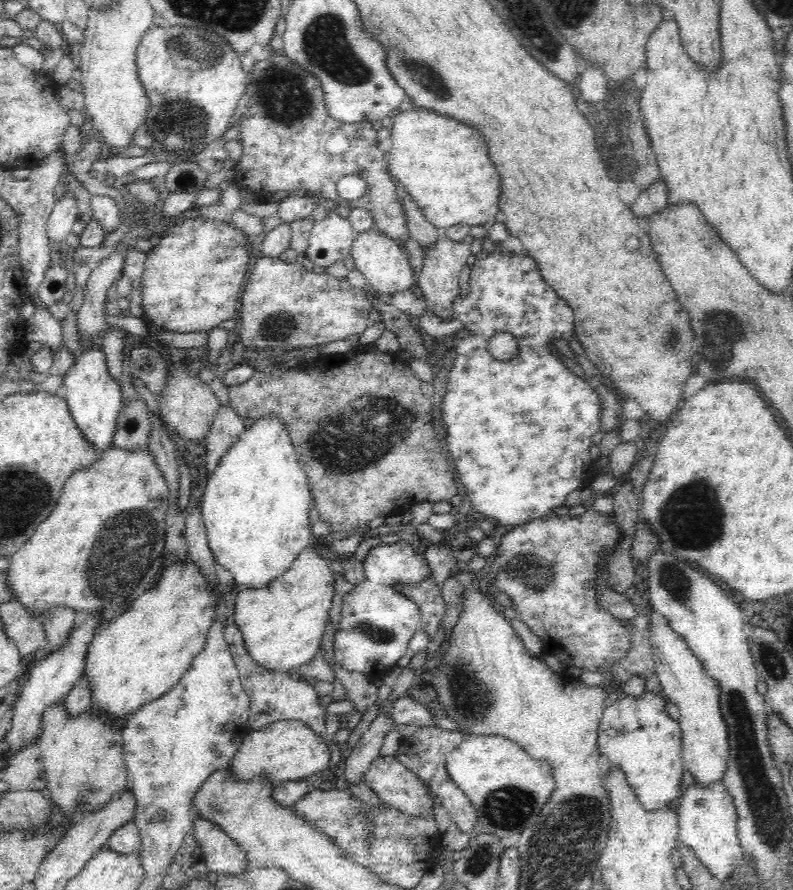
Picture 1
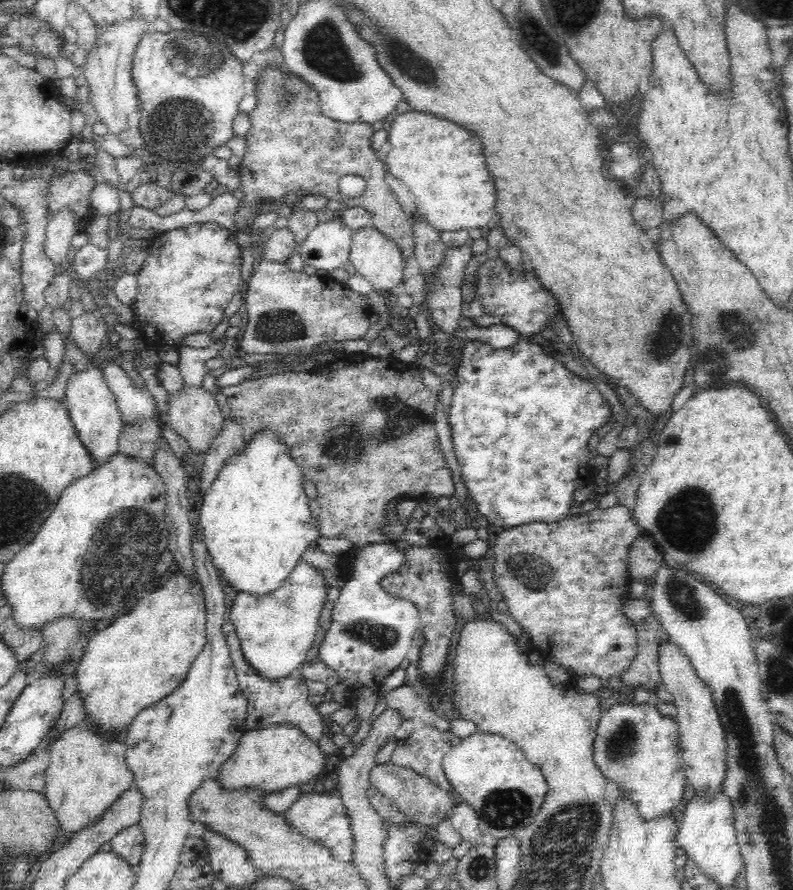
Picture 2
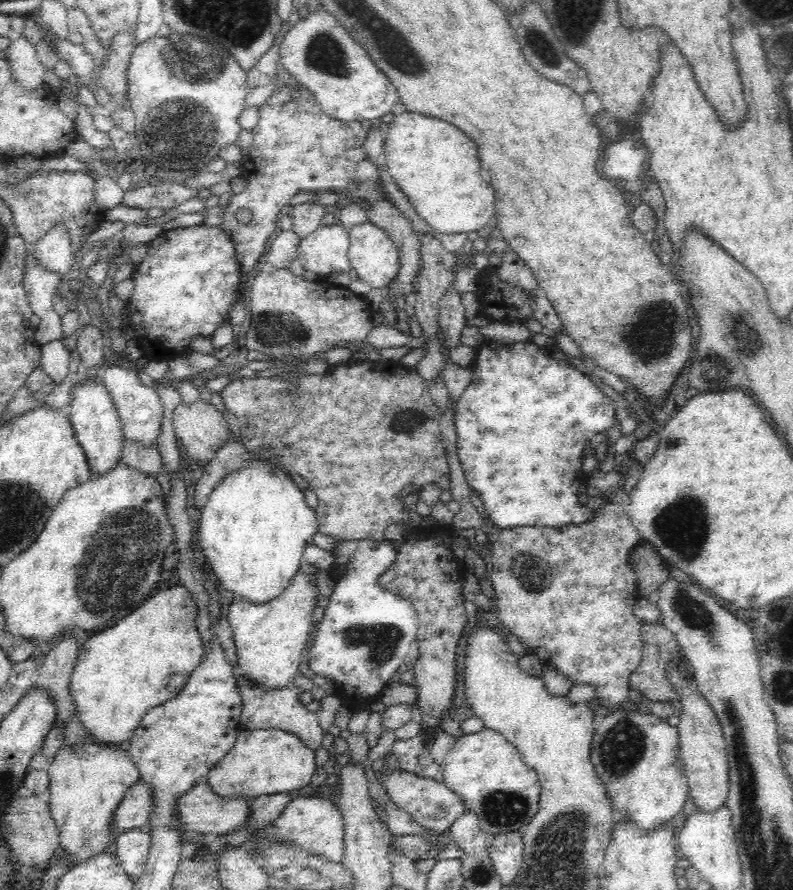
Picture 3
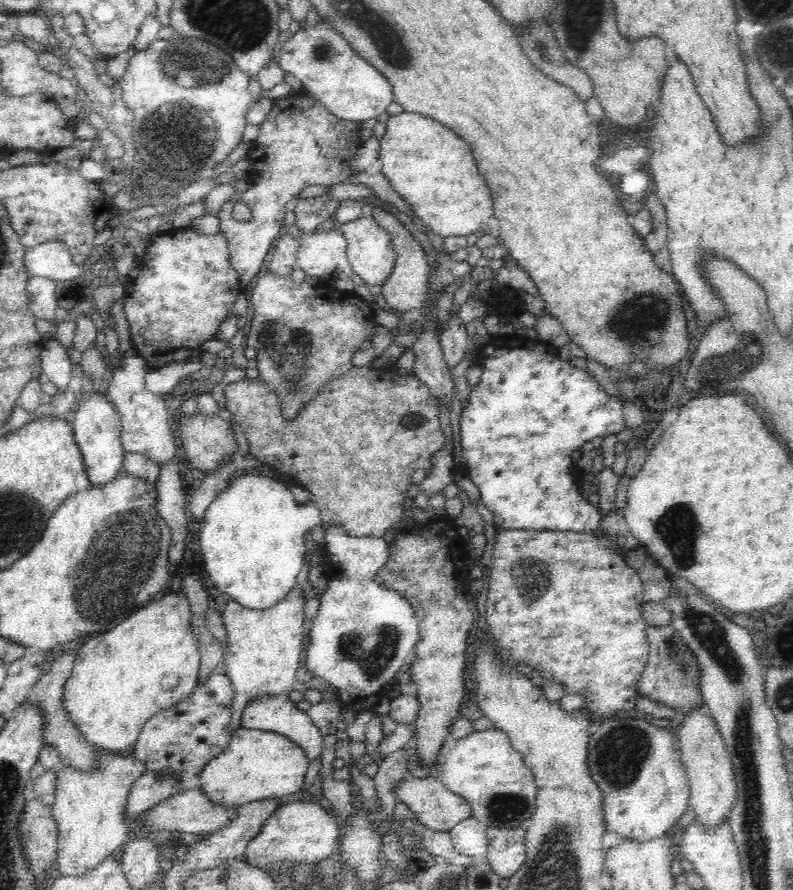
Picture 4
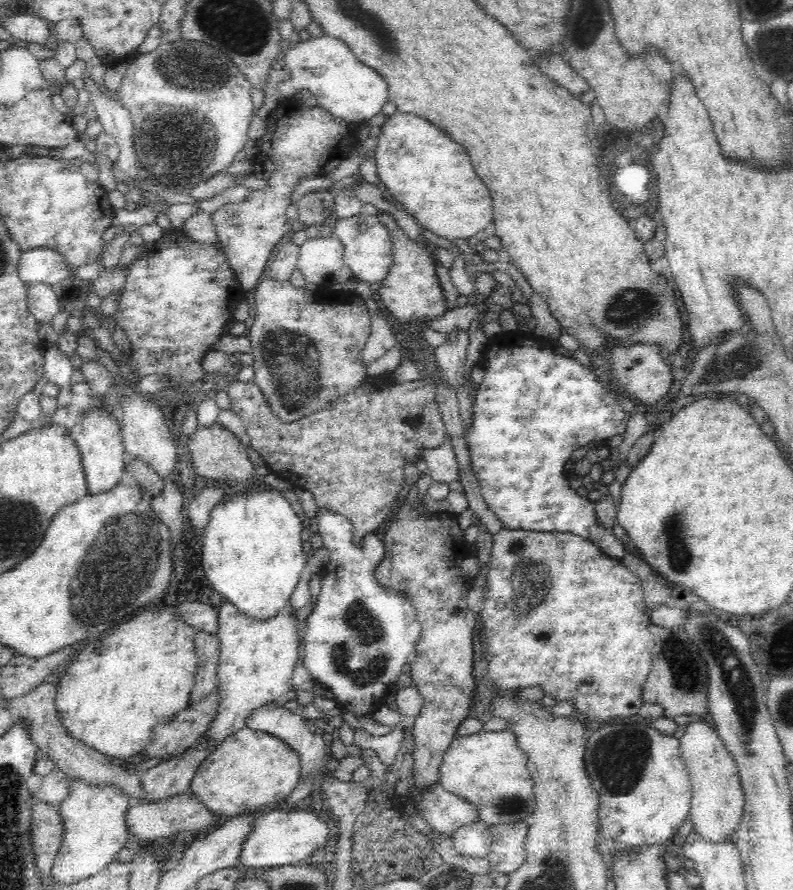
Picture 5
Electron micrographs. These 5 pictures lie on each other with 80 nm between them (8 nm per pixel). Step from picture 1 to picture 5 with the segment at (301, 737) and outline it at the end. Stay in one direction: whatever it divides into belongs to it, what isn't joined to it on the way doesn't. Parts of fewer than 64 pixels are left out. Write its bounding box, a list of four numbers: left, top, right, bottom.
[188,728,303,818]

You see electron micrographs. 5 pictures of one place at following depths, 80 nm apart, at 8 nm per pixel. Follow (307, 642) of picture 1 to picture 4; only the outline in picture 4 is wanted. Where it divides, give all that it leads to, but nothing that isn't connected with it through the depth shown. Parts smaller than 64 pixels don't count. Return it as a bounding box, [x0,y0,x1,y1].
[222,584,310,729]

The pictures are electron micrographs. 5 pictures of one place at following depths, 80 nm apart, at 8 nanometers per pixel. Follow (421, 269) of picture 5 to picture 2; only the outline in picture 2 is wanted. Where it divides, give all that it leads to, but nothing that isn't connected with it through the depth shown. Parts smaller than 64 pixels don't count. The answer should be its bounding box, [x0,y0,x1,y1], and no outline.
[236,64,415,259]

